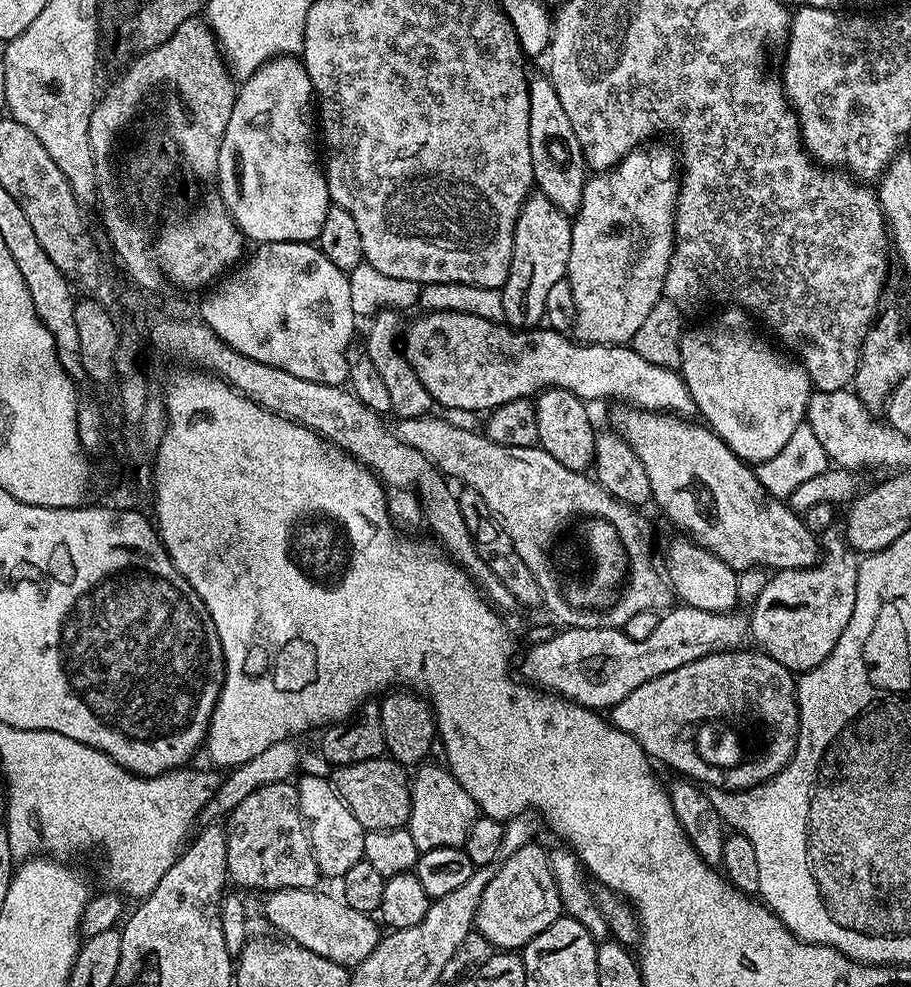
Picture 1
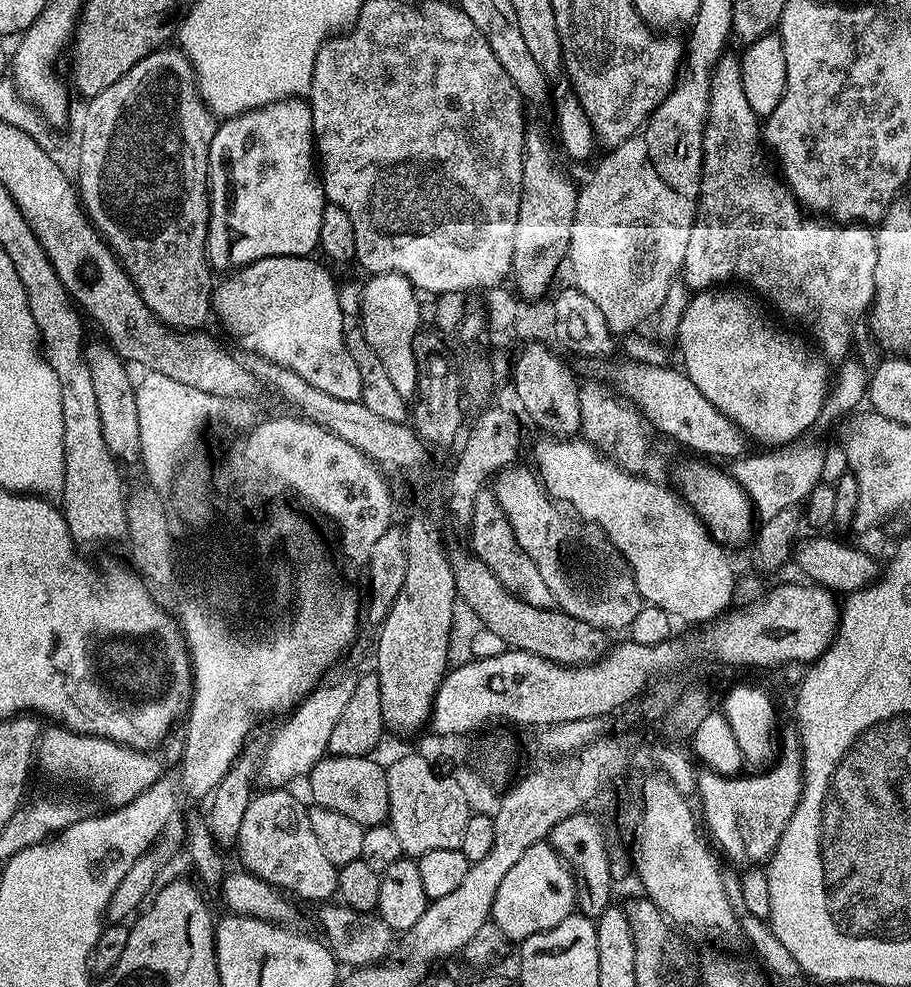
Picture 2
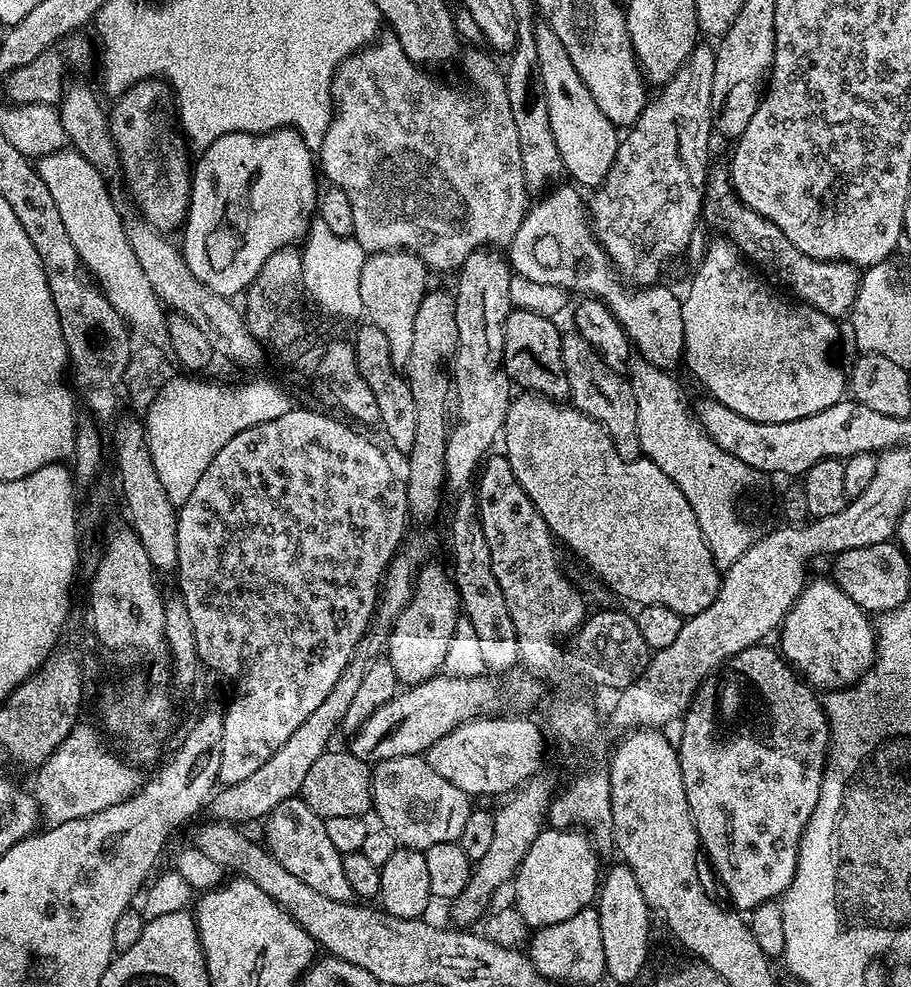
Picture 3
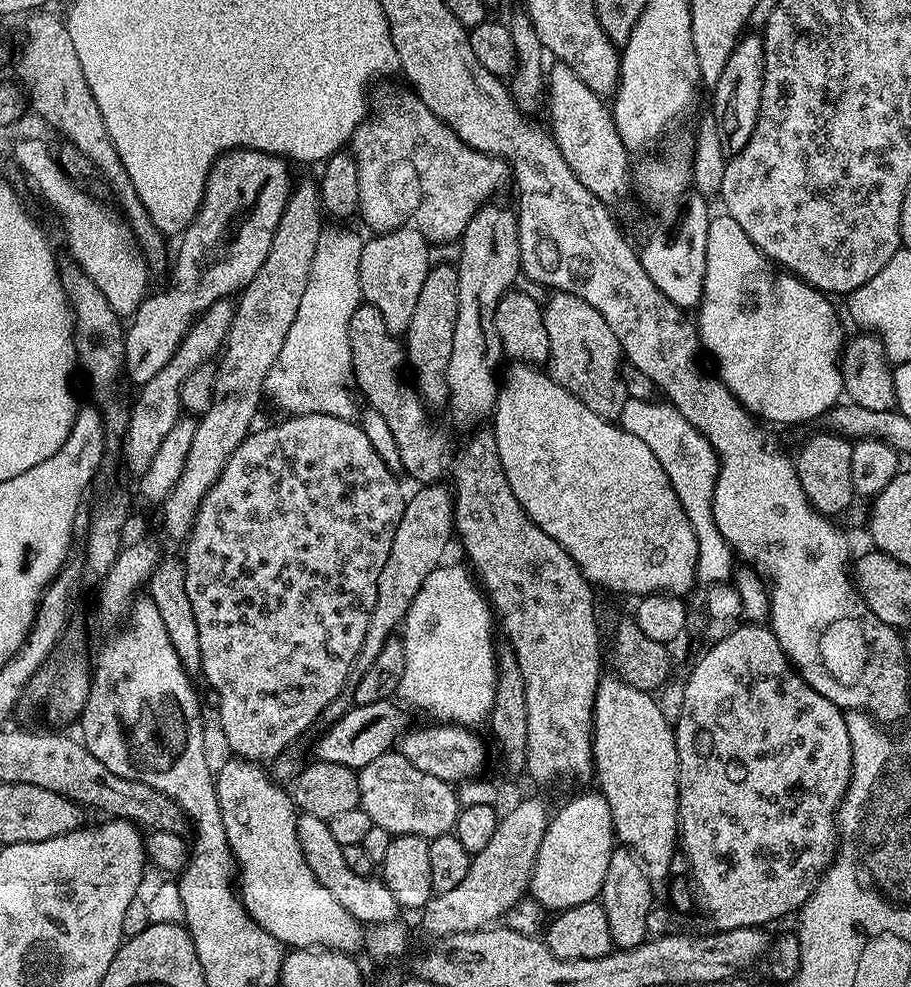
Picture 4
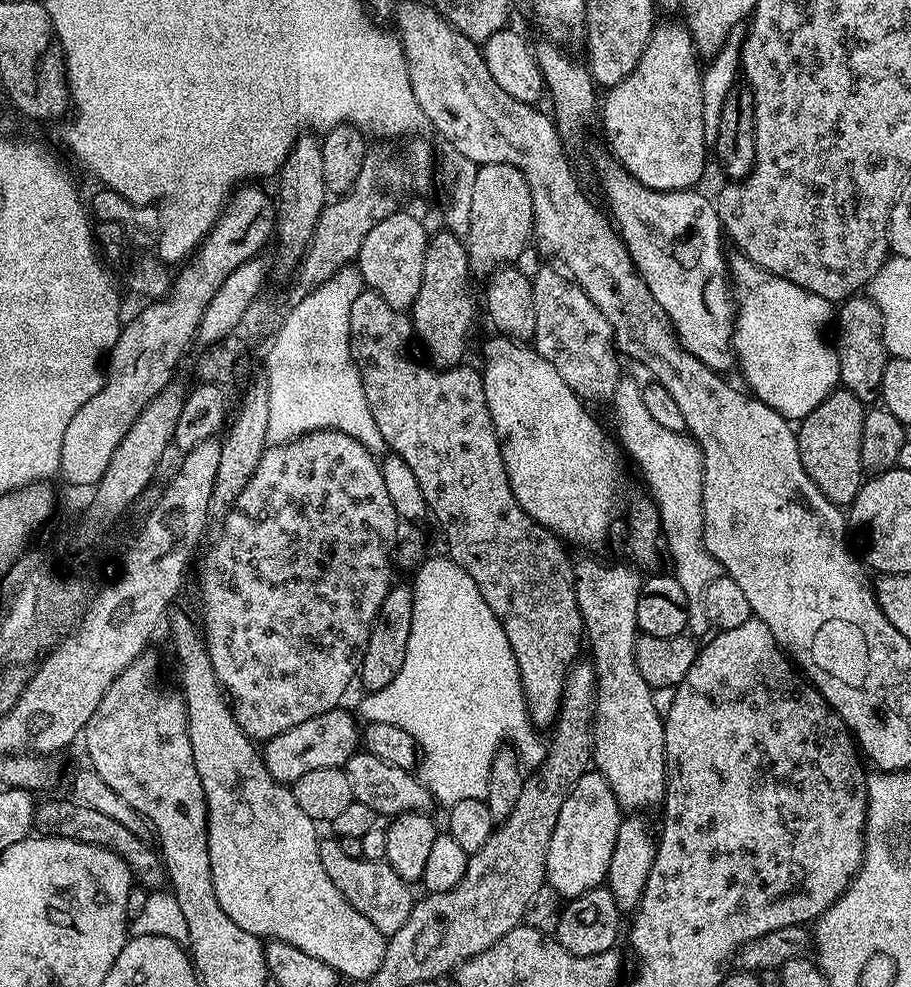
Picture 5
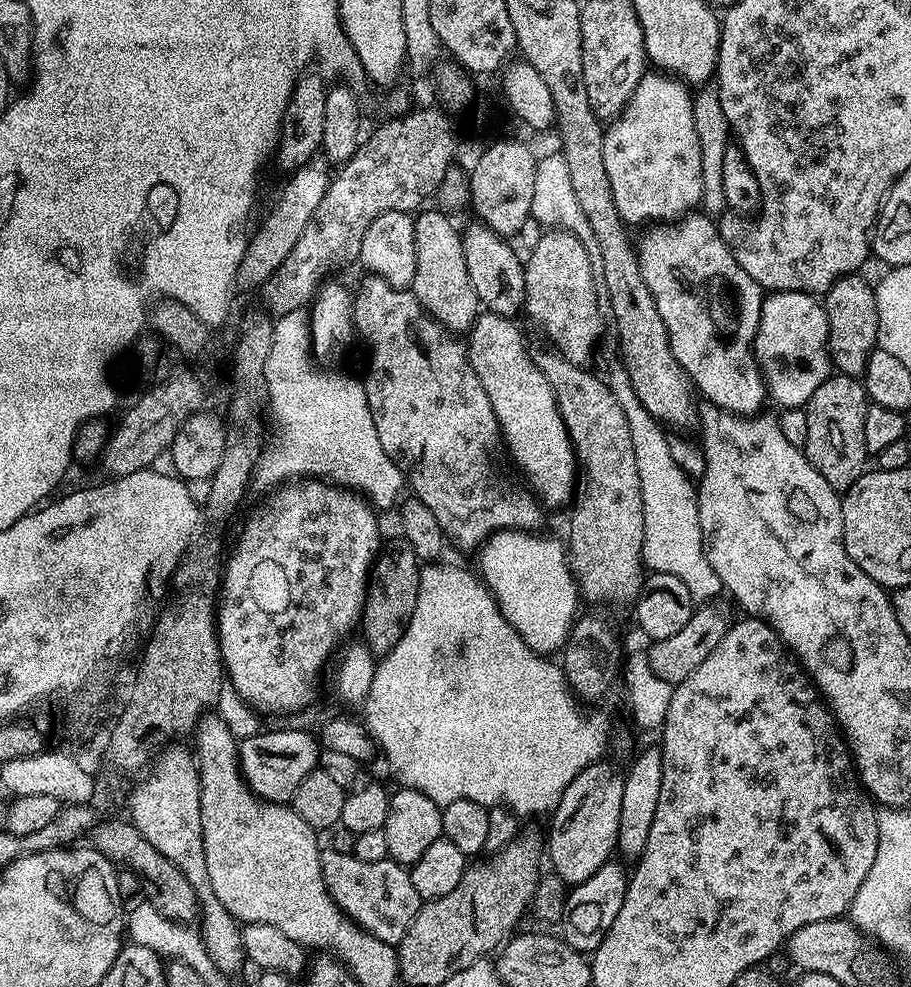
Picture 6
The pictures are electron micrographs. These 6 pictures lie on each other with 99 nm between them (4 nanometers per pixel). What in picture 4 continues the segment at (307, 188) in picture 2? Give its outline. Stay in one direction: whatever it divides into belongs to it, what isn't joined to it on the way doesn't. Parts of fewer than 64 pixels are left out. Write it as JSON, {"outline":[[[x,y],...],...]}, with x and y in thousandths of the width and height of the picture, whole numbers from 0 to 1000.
{"outline":[[[258,150],[256,154],[248,154],[235,163],[228,183],[224,186],[224,200],[217,217],[196,240],[198,252],[191,255],[191,266],[188,268],[189,289],[172,300],[162,298],[143,320],[145,329],[142,327],[136,337],[136,368],[139,384],[145,384],[146,390],[165,387],[173,375],[187,367],[199,342],[205,338],[221,316],[226,315],[237,304],[255,302],[267,296],[279,278],[283,278],[288,265],[292,265],[301,233],[305,233],[305,221],[310,221],[310,213],[314,213],[316,196],[323,189],[323,181],[316,175],[316,170],[317,163],[312,159],[273,150]]]}

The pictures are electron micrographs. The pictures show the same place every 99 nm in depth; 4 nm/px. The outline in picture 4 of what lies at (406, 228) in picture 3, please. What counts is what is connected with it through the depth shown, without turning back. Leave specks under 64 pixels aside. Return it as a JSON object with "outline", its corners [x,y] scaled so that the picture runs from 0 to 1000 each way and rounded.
{"outline":[[[451,91],[432,94],[412,113],[413,110],[391,129],[384,143],[384,156],[393,168],[394,222],[400,222],[401,229],[409,231],[407,234],[413,237],[454,228],[475,248],[504,244],[516,221],[520,221],[527,210],[543,200],[540,198],[557,182],[559,185],[557,163],[509,146],[503,136],[482,122]]]}

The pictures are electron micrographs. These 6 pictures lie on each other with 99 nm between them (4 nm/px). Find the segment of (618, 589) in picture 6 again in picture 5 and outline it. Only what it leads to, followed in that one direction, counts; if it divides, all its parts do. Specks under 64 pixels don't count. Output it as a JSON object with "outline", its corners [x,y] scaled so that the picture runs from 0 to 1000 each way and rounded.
{"outline":[[[633,566],[630,574],[632,578],[632,609],[634,610],[634,618],[641,627],[641,643],[643,645],[644,656],[645,652],[650,656],[648,669],[654,676],[654,722],[650,728],[650,743],[652,744],[650,769],[652,771],[652,778],[653,781],[665,788],[670,800],[674,800],[674,809],[681,815],[682,820],[698,825],[707,821],[703,819],[711,819],[715,815],[723,816],[726,812],[728,812],[731,801],[731,783],[729,781],[729,726],[718,715],[718,699],[711,694],[709,687],[705,687],[705,683],[698,674],[698,646],[700,643],[698,619],[700,618],[700,602],[703,601],[705,584],[701,584],[701,582],[697,580],[699,576],[695,574],[693,570],[689,571],[666,571],[663,567]]]}

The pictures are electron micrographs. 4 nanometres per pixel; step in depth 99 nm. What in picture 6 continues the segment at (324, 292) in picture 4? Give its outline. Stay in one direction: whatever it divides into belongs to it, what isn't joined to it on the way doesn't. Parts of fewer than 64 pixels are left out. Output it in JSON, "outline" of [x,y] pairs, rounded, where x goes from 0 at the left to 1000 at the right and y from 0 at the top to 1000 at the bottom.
{"outline":[[[329,322],[304,323],[299,333],[299,350],[290,376],[290,391],[292,405],[294,401],[299,417],[303,420],[303,430],[307,433],[307,451],[295,458],[293,455],[286,461],[279,479],[280,493],[302,495],[308,488],[328,483],[325,482],[328,478],[342,478],[338,480],[347,484],[360,484],[363,478],[379,478],[383,486],[381,489],[394,495],[409,515],[434,516],[437,508],[445,502],[446,483],[443,477],[428,464],[428,460],[419,456],[419,447],[415,444],[415,435],[411,433],[398,388],[378,377],[359,377],[356,371],[348,368],[342,359],[341,335],[336,331],[335,325],[333,328],[325,323]]]}

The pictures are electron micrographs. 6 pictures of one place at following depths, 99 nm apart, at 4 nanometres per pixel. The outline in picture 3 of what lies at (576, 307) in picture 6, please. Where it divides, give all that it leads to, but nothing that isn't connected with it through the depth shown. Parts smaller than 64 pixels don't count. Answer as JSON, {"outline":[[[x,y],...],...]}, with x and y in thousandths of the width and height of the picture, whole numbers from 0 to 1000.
{"outline":[[[633,338],[620,339],[615,347],[621,385],[626,387],[623,405],[650,426],[654,426],[670,440],[684,466],[697,466],[704,461],[700,448],[700,411],[693,384],[675,378],[658,358]]]}

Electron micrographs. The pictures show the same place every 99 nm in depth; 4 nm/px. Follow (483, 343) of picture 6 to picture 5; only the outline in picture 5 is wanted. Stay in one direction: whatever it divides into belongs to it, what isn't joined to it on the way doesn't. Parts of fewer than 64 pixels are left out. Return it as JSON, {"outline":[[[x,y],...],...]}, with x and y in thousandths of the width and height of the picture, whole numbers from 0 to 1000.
{"outline":[[[548,338],[541,339],[541,344],[536,344],[531,349],[531,369],[529,368],[529,380],[531,383],[531,398],[533,399],[533,411],[538,415],[538,424],[542,428],[542,436],[546,444],[549,445],[549,455],[551,456],[551,468],[555,472],[555,480],[560,484],[560,496],[564,496],[564,505],[577,521],[587,527],[595,535],[600,535],[607,539],[611,545],[632,551],[659,551],[667,543],[667,534],[672,531],[672,518],[676,515],[676,502],[681,498],[681,481],[685,474],[681,471],[682,455],[677,447],[672,446],[663,439],[658,428],[644,417],[642,406],[632,400],[626,391],[621,391],[621,386],[617,384],[617,379],[608,375],[608,371],[595,358],[588,356],[587,352],[581,351],[575,347],[568,347],[558,340]]]}

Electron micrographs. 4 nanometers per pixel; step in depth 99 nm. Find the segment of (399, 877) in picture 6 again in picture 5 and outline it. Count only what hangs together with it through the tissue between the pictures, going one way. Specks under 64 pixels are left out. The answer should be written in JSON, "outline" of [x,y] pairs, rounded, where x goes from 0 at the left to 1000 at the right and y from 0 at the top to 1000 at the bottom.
{"outline":[[[352,850],[351,868],[353,881],[362,886],[362,894],[375,902],[375,906],[393,922],[393,926],[402,926],[411,938],[423,950],[431,948],[450,930],[450,922],[454,915],[454,907],[450,901],[449,893],[440,890],[422,871],[402,871],[398,869],[384,869],[384,865],[375,865],[372,850]]]}

